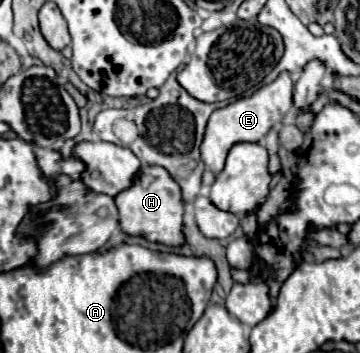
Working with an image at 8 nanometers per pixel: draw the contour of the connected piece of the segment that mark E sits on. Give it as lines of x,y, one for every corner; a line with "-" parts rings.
282,71
276,77
276,81
260,87
250,97
242,97
242,99
226,105
222,109
216,109
212,113
212,117
208,119
206,135
204,135
204,141
202,141
202,147
200,147
202,161
206,165
210,165
210,169
214,173
220,173
222,167
224,167
228,151
236,143
246,143
246,141
248,143
258,143
258,141
262,141
266,137
266,133
272,127
276,127
282,121
282,117
286,115
286,111
292,105
292,95
294,95
294,81
290,79
288,71

